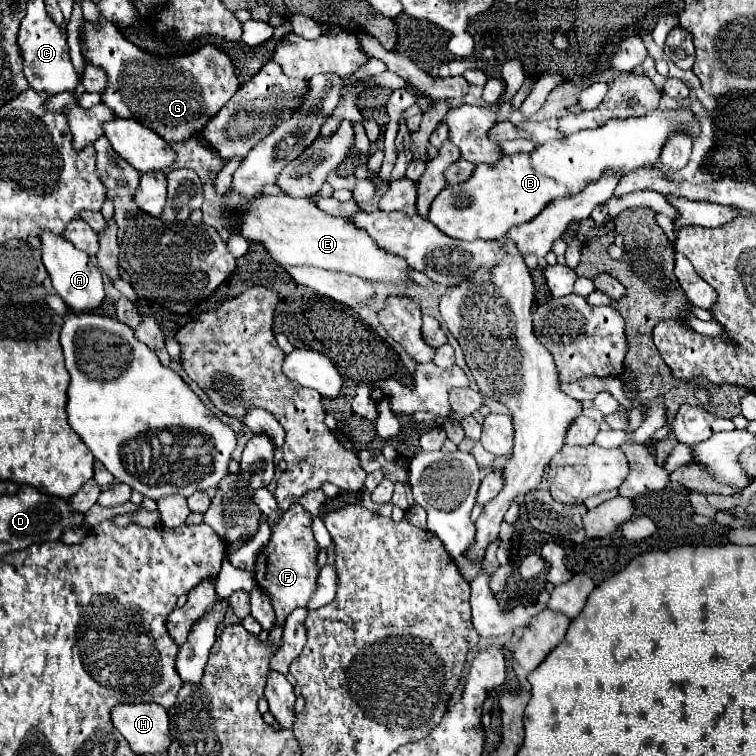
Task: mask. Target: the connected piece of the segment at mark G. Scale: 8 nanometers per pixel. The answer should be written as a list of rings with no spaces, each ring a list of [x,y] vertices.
[[[104,16],[96,22],[82,20],[80,24],[82,56],[106,72],[106,88],[100,94],[102,102],[118,118],[132,118],[152,128],[168,144],[184,142],[200,132],[212,116],[240,90],[238,74],[234,72],[232,58],[206,44],[186,56],[158,56],[140,50],[128,42],[114,24]]]

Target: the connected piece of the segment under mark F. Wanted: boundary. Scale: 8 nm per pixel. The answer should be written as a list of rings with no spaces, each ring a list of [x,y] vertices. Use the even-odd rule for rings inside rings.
[[[292,504],[292,508],[284,512],[282,520],[278,524],[272,524],[270,544],[262,550],[256,562],[256,582],[272,600],[276,612],[276,624],[282,626],[286,616],[294,608],[306,606],[308,598],[314,594],[318,578],[316,556],[318,556],[318,544],[312,536],[312,516],[300,504]]]

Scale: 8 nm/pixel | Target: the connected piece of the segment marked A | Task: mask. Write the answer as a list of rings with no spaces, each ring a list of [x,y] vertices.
[[[40,232],[38,238],[42,244],[42,260],[52,278],[52,286],[66,302],[66,306],[72,308],[72,312],[76,314],[98,308],[104,300],[104,286],[102,286],[102,274],[96,262],[86,252],[74,248],[72,242],[68,242],[64,236],[56,236],[52,232]]]

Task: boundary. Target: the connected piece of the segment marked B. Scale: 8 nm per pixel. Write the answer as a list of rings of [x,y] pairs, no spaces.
[[[656,110],[642,118],[612,120],[602,128],[580,130],[564,140],[550,140],[532,154],[504,156],[498,166],[480,164],[468,182],[446,186],[434,198],[428,220],[456,240],[496,240],[512,226],[532,220],[552,200],[584,190],[606,168],[626,174],[638,166],[656,164],[666,138],[676,130],[698,132],[698,122],[690,112]]]

